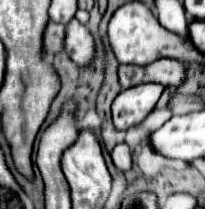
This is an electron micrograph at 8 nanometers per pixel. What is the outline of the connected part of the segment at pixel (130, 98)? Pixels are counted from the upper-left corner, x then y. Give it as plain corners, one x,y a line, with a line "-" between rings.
139,84
135,88
121,90
113,102
113,124
117,130
127,130
147,118
155,108
161,92
161,84

